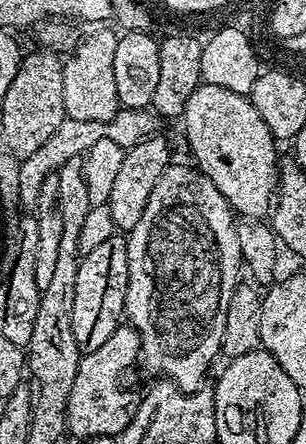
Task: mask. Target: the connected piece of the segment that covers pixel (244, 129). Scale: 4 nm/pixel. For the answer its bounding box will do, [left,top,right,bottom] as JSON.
[185,82,279,218]

